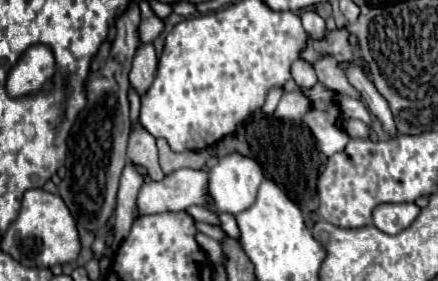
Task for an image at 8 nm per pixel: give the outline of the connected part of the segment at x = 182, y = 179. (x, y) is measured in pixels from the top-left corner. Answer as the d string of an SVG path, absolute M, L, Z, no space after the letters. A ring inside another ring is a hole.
M178 169L172 175L166 175L164 181L160 181L160 183L152 181L152 183L144 183L142 185L140 195L138 195L138 211L142 215L152 215L152 213L166 213L166 211L182 211L182 209L186 209L190 205L200 205L200 207L210 209L212 213L216 213L218 219L220 219L222 229L230 237L238 239L238 227L236 227L234 215L220 211L212 203L212 195L210 195L208 187L210 187L210 171L208 169Z

